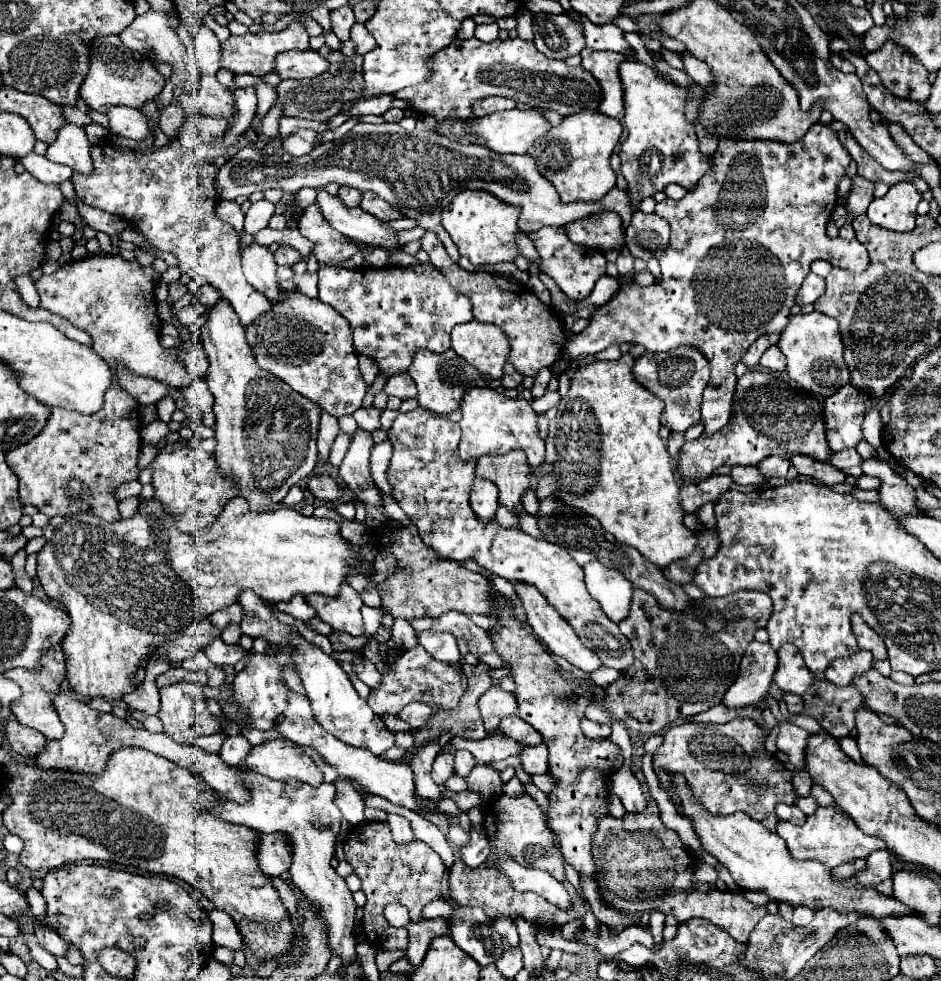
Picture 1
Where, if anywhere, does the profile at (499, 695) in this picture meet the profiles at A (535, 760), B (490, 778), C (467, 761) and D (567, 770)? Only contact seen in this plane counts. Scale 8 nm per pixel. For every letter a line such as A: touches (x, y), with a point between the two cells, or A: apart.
A: apart
B: apart
C: apart
D: touches (516, 702)

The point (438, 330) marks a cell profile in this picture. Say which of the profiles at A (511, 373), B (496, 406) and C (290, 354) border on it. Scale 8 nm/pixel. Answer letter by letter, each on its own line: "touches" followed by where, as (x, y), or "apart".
A: apart
B: apart
C: touches (345, 319)

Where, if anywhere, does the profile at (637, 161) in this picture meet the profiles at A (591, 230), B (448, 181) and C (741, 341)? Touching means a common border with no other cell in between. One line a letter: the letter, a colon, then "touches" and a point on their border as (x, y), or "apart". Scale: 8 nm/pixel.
A: apart
B: touches (629, 194)
C: touches (702, 176)

